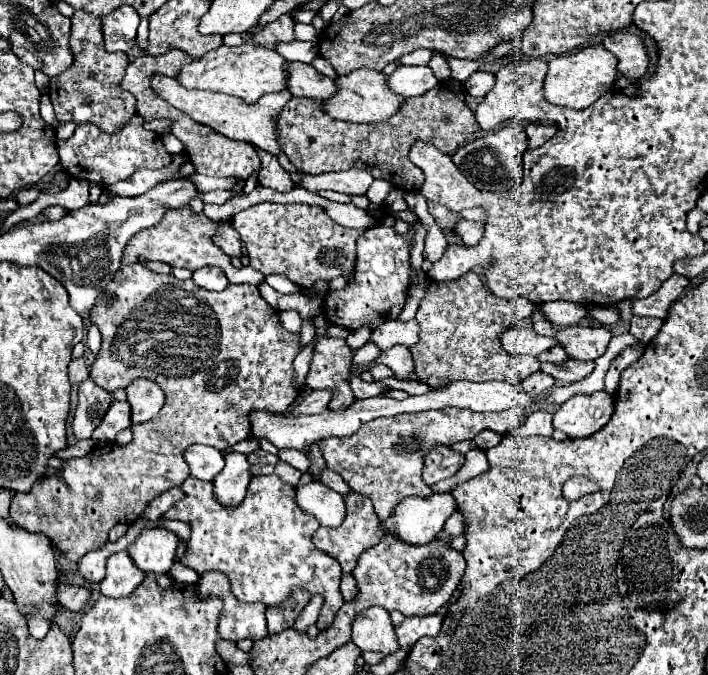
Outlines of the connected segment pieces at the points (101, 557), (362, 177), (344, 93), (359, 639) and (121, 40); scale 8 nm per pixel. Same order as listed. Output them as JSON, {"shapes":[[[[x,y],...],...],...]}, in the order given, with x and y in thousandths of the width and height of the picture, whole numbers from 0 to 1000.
{"shapes":[[[[195,766],[192,775],[186,775],[186,778],[181,781],[181,787],[178,787],[178,793],[175,793],[172,799],[167,799],[164,804],[155,804],[155,801],[153,801],[147,810],[121,819],[121,822],[110,831],[110,846],[113,846],[113,852],[116,852],[121,861],[127,861],[127,864],[141,864],[141,858],[147,858],[147,852],[150,852],[150,831],[153,831],[153,825],[161,822],[161,819],[167,819],[167,816],[175,816],[175,813],[198,793],[198,787],[206,781],[206,775],[209,775],[209,772],[206,772],[203,766]]],[[[492,250],[492,253],[477,253],[477,256],[452,256],[452,259],[429,256],[427,268],[415,277],[429,277],[441,286],[455,283],[455,280],[469,280],[489,289],[517,289],[525,268],[528,262],[520,253]]],[[[506,102],[497,105],[492,111],[480,111],[472,117],[475,126],[475,138],[466,147],[455,150],[455,164],[469,170],[472,176],[483,176],[483,179],[503,179],[503,182],[517,182],[517,179],[540,179],[554,173],[565,153],[571,153],[571,147],[565,147],[562,141],[554,141],[554,135],[548,135],[545,126],[545,111],[525,105],[525,102]]],[[[523,899],[514,911],[503,914],[497,950],[511,964],[534,964],[540,970],[554,970],[565,961],[551,908],[537,908],[537,899]]],[[[175,7],[147,28],[147,67],[153,76],[181,79],[192,64],[192,43],[198,37],[198,22],[189,10]]]]}

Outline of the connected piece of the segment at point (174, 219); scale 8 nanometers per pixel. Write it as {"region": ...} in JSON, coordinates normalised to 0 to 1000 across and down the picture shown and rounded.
{"region":[[[260,307],[260,313],[237,313],[237,319],[232,319],[232,324],[220,336],[195,342],[181,357],[181,366],[175,369],[175,393],[195,390],[195,387],[229,387],[243,396],[263,396],[268,401],[277,401],[291,393],[302,393],[319,404],[325,419],[356,419],[356,422],[373,419],[376,410],[355,394],[343,394],[339,399],[328,396],[325,381],[302,360],[308,339],[311,330],[297,327],[288,316],[274,319],[268,307]]]}

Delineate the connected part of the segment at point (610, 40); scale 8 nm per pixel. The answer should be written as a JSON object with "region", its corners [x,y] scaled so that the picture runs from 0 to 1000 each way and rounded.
{"region":[[[884,46],[859,49],[850,58],[850,67],[864,76],[873,87],[873,108],[884,117],[901,117],[912,108],[915,99],[915,81],[910,64]]]}

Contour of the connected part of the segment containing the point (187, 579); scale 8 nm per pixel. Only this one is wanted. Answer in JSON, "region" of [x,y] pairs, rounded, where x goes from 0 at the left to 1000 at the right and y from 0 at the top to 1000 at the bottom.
{"region":[[[246,831],[246,837],[240,840],[240,846],[234,849],[243,861],[249,858],[249,864],[277,864],[277,858],[281,858],[281,850],[271,843],[266,843],[266,840],[260,840],[257,834],[251,834],[251,831]]]}

